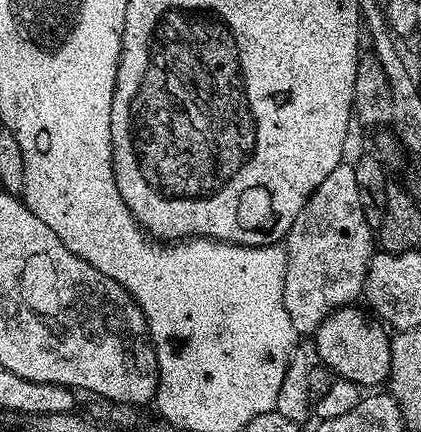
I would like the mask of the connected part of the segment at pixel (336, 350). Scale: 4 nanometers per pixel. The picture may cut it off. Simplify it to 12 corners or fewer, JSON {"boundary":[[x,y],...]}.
{"boundary":[[351,305],[315,331],[320,363],[370,389],[390,376],[391,336]]}

